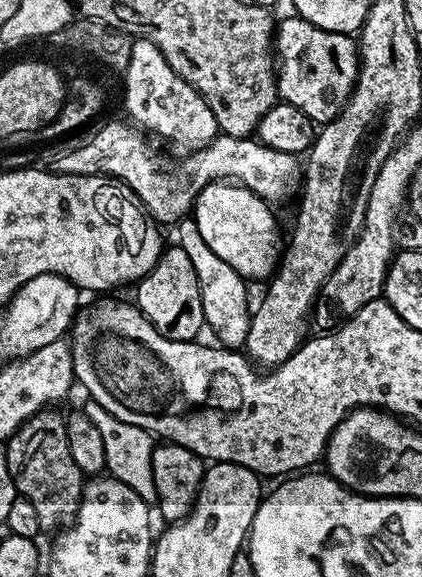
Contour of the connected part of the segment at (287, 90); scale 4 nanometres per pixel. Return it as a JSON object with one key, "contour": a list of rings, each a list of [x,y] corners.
{"contour":[[[290,16],[276,23],[275,26],[275,69],[277,71],[277,92],[282,102],[290,102],[299,112],[303,112],[315,124],[324,124],[337,118],[339,112],[349,102],[353,86],[357,83],[359,65],[359,46],[348,34],[327,32],[315,28],[307,20]]]}

